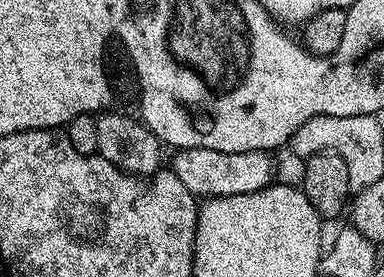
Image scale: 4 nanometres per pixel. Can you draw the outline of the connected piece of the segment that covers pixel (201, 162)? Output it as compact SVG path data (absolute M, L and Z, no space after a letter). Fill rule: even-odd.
M190 148L176 150L173 153L170 169L197 199L221 198L222 196L238 196L258 192L262 188L273 185L276 176L276 163L273 155L267 150L254 152L214 152L214 148Z

